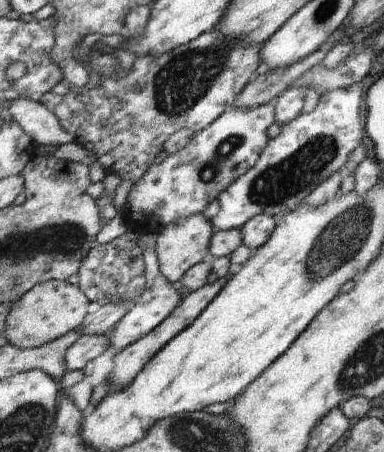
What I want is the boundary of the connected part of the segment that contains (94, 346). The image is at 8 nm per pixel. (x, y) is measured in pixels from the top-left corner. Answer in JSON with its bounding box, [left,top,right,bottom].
[66,334,112,371]

